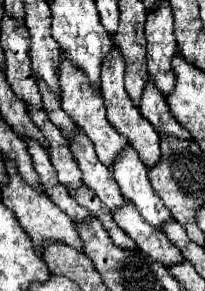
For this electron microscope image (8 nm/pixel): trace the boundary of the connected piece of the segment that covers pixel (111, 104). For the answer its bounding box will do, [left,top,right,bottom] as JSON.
[101,42,161,168]

